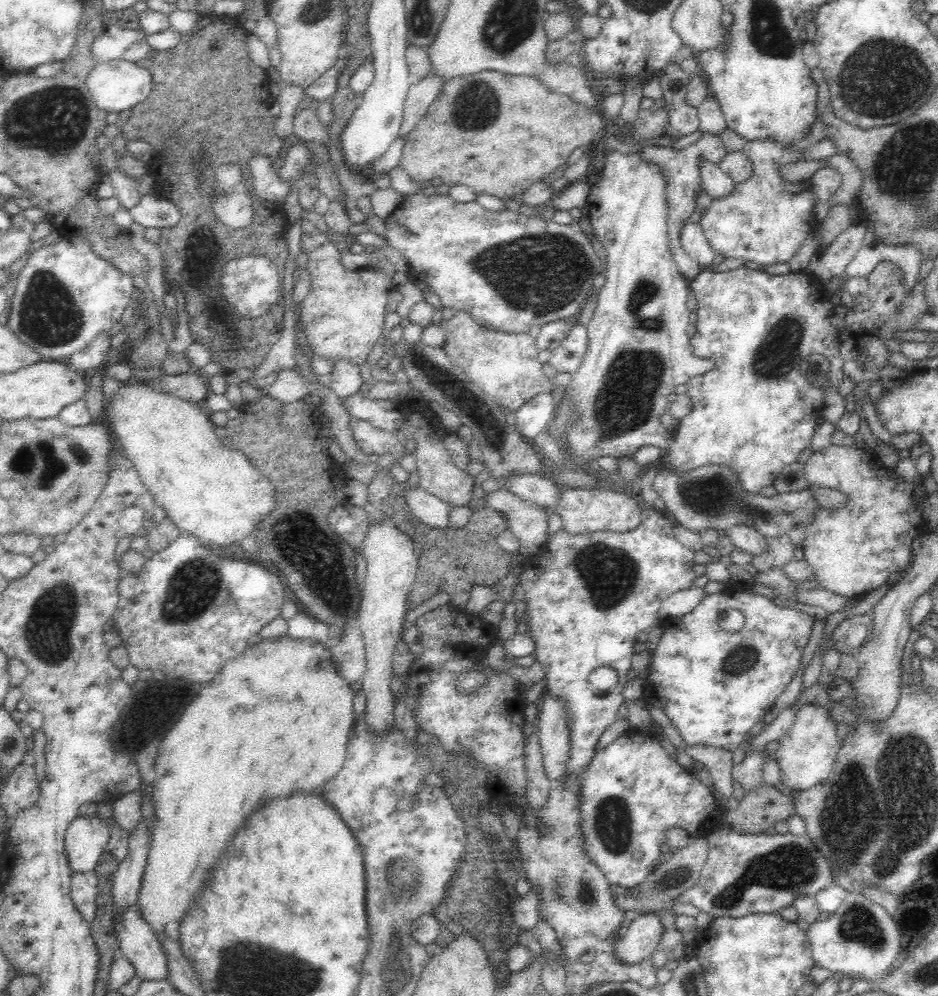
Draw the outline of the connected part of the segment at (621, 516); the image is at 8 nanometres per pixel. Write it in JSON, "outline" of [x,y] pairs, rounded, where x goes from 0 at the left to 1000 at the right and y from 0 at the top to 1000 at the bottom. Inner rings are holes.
{"outline":[[[599,490],[595,517],[599,521],[600,531],[608,537],[630,535],[640,532],[652,532],[655,534],[670,534],[677,531],[682,526],[684,514],[680,509],[680,504],[675,500],[676,496],[670,494],[657,494],[657,492],[642,492],[642,490]]]}

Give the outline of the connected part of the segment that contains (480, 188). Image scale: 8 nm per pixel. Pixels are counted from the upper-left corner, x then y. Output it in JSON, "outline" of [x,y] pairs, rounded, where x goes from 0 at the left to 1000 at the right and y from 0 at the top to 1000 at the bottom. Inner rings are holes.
{"outline":[[[512,71],[473,82],[452,118],[431,139],[425,168],[441,185],[469,179],[480,188],[496,185],[507,196],[518,194],[539,202],[553,198],[582,175],[602,166],[606,157],[615,149],[625,150],[632,142],[639,142],[644,137],[642,132],[649,131],[644,130],[646,124],[650,123],[635,110],[614,102],[604,94],[588,92],[568,76]]]}

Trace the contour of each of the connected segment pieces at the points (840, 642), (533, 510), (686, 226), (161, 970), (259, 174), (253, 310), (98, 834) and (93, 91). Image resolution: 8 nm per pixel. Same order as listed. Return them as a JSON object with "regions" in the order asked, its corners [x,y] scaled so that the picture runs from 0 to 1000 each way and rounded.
{"regions":[[[[929,615],[914,616],[900,621],[886,638],[887,651],[896,656],[910,657],[908,653],[921,646],[921,633],[930,634],[931,619]]],[[[538,490],[520,497],[518,508],[537,518],[539,530],[554,543],[552,555],[559,560],[570,557],[582,546],[586,518],[583,513],[569,509]]],[[[733,221],[725,227],[725,246],[742,263],[749,268],[763,263],[761,250],[755,245],[755,240],[745,224]]],[[[139,910],[123,928],[127,943],[126,960],[139,965],[144,979],[154,984],[179,984],[178,962],[168,941],[155,928],[148,910]]],[[[273,154],[267,161],[267,185],[269,195],[279,203],[301,203],[309,192],[307,182],[295,177],[289,162]]],[[[258,255],[254,259],[246,259],[237,274],[237,289],[242,303],[265,320],[284,316],[290,307],[300,303],[297,293],[301,291],[301,283],[295,265],[287,257]]],[[[102,817],[94,821],[82,819],[72,828],[68,852],[78,878],[103,871],[116,843],[115,831],[115,824],[107,823]]],[[[131,58],[115,62],[99,62],[97,71],[93,74],[93,87],[104,109],[115,114],[130,112],[151,102],[164,87],[163,75],[155,67]]]]}

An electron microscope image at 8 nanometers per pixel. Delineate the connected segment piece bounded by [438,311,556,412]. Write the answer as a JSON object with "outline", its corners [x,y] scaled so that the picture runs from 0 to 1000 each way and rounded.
{"outline":[[[495,312],[487,313],[480,321],[471,320],[467,326],[474,333],[473,345],[470,348],[482,365],[490,369],[534,411],[548,414],[574,396],[590,394],[593,386],[580,377],[569,334],[546,336],[520,331],[512,328]]]}

